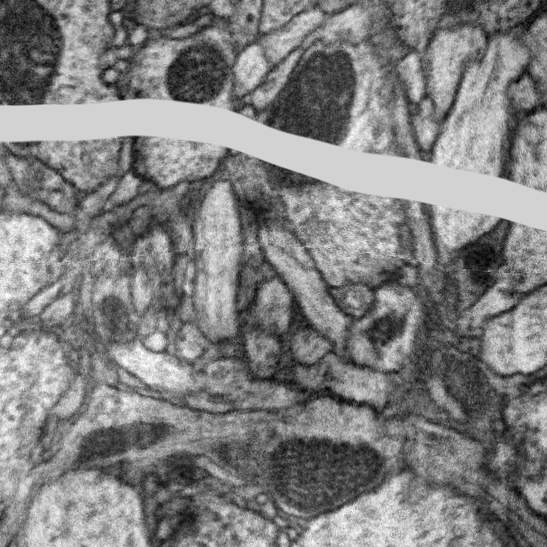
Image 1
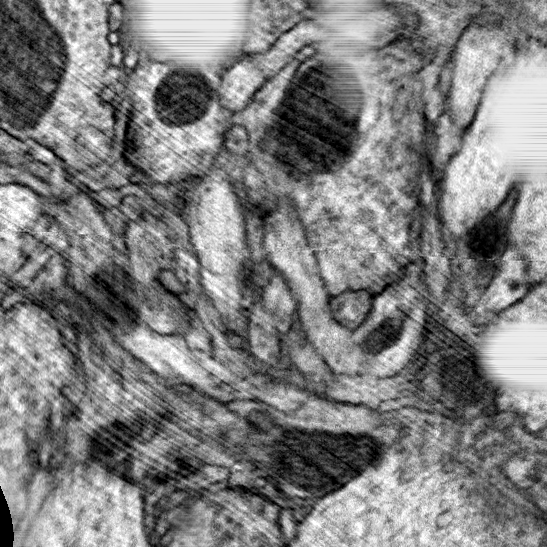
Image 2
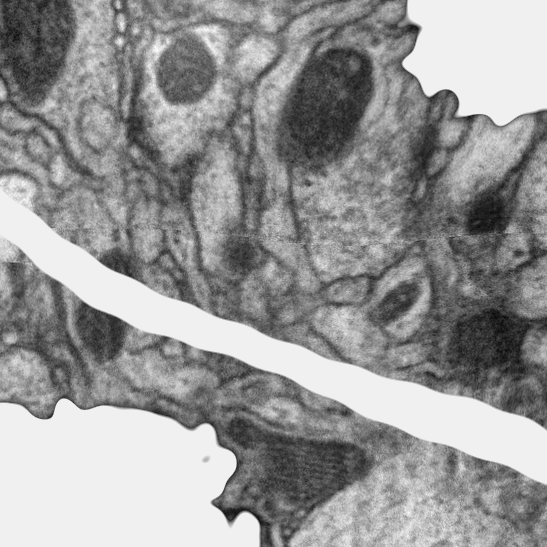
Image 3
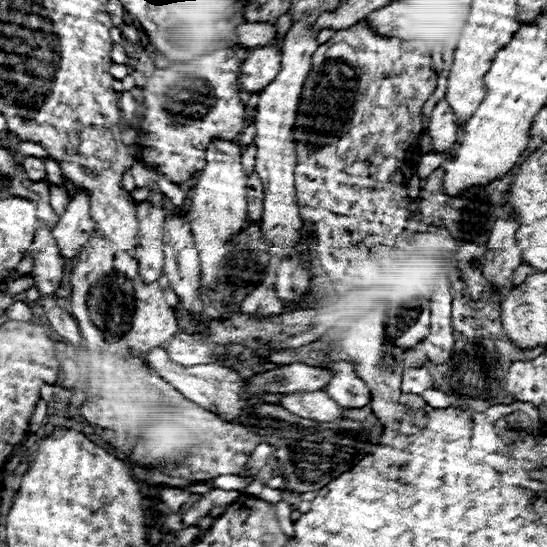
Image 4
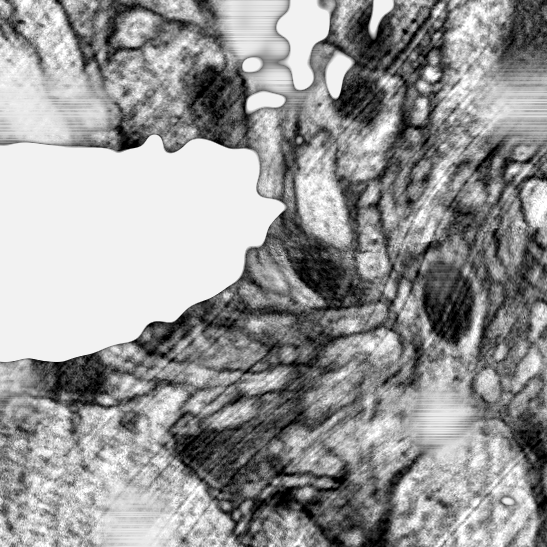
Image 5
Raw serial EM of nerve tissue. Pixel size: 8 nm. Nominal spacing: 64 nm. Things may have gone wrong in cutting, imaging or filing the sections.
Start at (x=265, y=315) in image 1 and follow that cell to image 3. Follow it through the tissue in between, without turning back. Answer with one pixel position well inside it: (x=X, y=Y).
(x=278, y=278)

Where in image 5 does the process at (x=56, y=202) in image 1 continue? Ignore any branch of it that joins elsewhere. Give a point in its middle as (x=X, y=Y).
(x=525, y=150)

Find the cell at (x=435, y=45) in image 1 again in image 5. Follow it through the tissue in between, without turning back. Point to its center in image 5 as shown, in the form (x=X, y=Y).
(x=40, y=20)

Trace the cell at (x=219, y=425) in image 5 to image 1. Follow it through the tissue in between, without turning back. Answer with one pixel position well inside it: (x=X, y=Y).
(x=228, y=379)

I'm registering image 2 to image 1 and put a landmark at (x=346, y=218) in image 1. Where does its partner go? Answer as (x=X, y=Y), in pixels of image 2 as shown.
(x=361, y=210)

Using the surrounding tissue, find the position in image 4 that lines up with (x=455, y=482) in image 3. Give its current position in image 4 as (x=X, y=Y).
(x=474, y=456)

